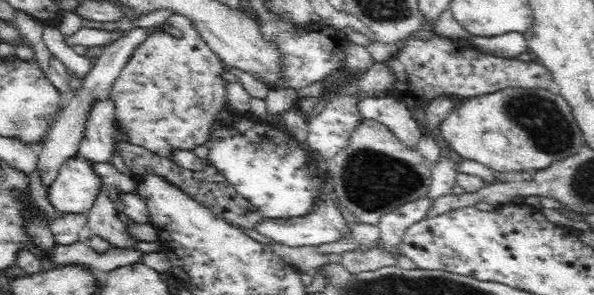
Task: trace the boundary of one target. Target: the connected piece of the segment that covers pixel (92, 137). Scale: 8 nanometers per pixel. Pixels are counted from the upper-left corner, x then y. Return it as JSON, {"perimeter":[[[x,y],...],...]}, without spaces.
{"perimeter":[[[108,98],[94,102],[84,128],[79,157],[86,158],[92,163],[110,163],[113,160],[115,116],[114,101]]]}

